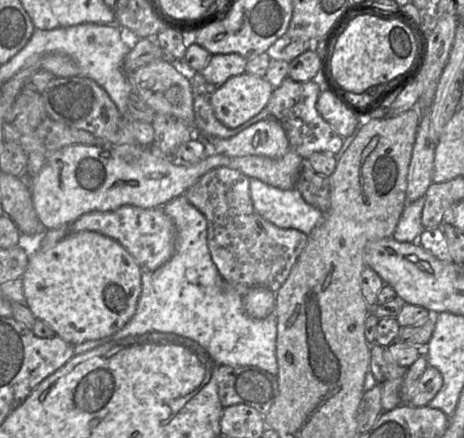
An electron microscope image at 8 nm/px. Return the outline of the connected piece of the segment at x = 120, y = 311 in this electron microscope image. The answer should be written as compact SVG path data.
M94 231L69 233L53 247L30 255L22 276L27 307L36 319L47 323L64 341L78 345L109 337L134 315L141 293L141 269L116 240Z

